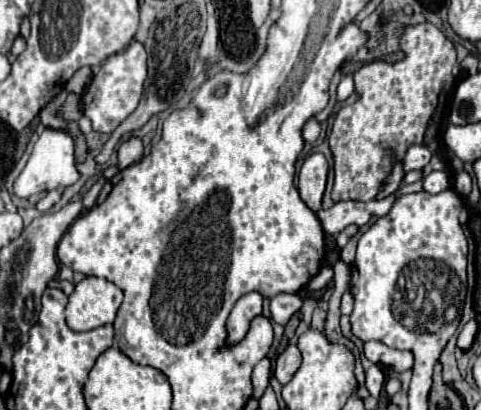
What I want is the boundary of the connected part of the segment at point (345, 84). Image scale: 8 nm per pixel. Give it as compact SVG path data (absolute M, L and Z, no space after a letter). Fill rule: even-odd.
M348 74L348 76L344 76L344 78L340 80L340 86L338 86L338 102L348 100L352 94L354 94L354 80L352 80L352 76Z

